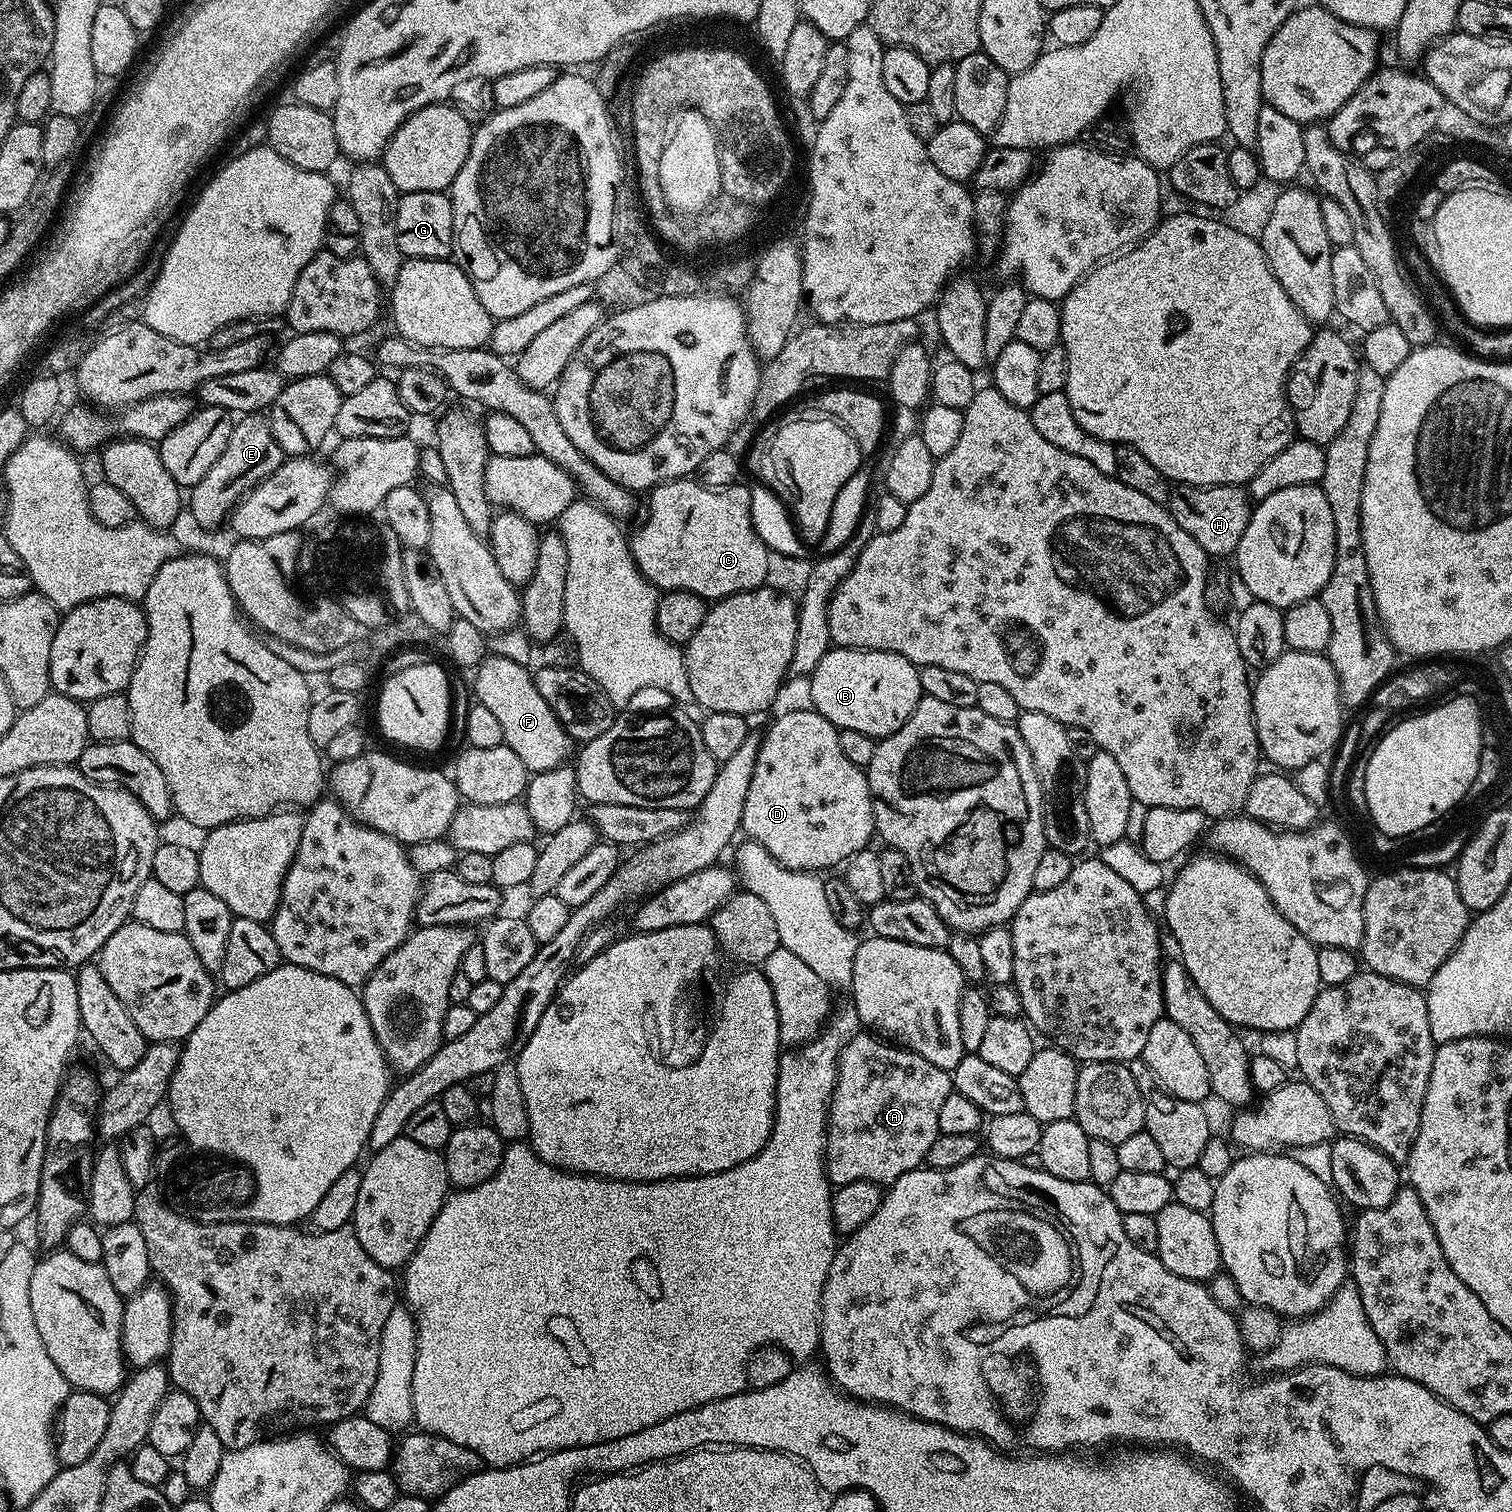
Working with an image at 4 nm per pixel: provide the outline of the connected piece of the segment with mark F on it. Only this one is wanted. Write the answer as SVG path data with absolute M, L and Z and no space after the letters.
M489 654L480 667L475 669L476 696L482 706L488 707L502 726L504 743L527 766L529 773L535 774L554 770L573 755L574 741L564 728L564 723L550 710L546 698L538 694L535 675L527 667L509 658Z

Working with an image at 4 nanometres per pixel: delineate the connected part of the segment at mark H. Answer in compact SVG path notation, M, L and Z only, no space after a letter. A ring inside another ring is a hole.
M1176 484L1166 507L1174 522L1178 522L1178 526L1182 526L1209 557L1216 558L1231 557L1235 553L1238 542L1242 542L1242 534L1246 534L1254 504L1247 491L1238 484Z

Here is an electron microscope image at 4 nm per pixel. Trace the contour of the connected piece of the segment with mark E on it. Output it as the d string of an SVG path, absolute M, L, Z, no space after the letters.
M244 414L233 423L230 442L226 442L226 450L218 454L218 462L206 470L202 482L191 485L192 497L187 497L186 508L192 511L192 520L200 528L216 528L227 521L232 510L241 498L252 488L258 487L286 457L282 446L272 433L272 427L264 414Z

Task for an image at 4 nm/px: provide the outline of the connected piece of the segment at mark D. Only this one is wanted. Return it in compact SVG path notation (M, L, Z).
M807 707L800 708L797 712L784 712L768 728L768 733L763 733L758 750L758 758L754 766L754 774L750 778L750 794L746 794L746 810L744 811L743 831L747 839L757 840L783 868L790 869L791 872L811 872L819 873L819 868L832 868L835 864L843 865L852 859L855 852L861 852L863 848L869 847L874 840L876 832L876 816L872 813L872 792L868 789L868 778L865 769L858 767L846 754L842 754L842 746L838 746L840 733L832 723L822 714L815 710L809 710Z

